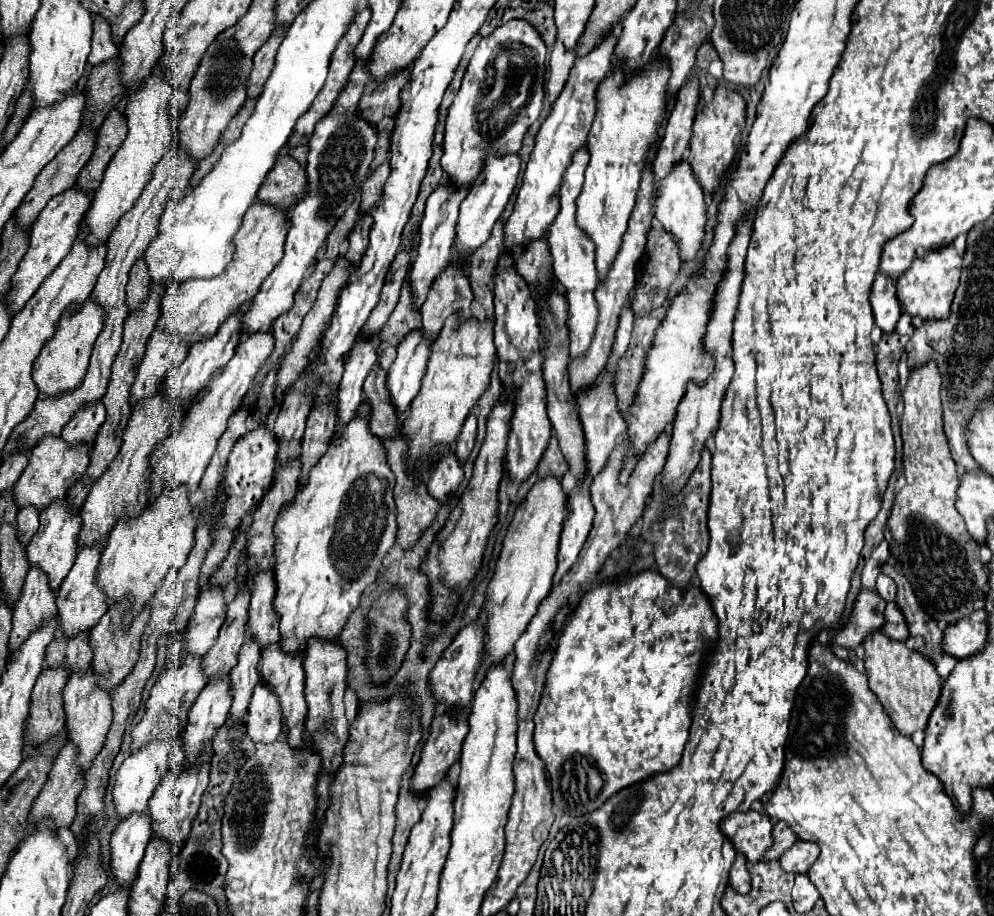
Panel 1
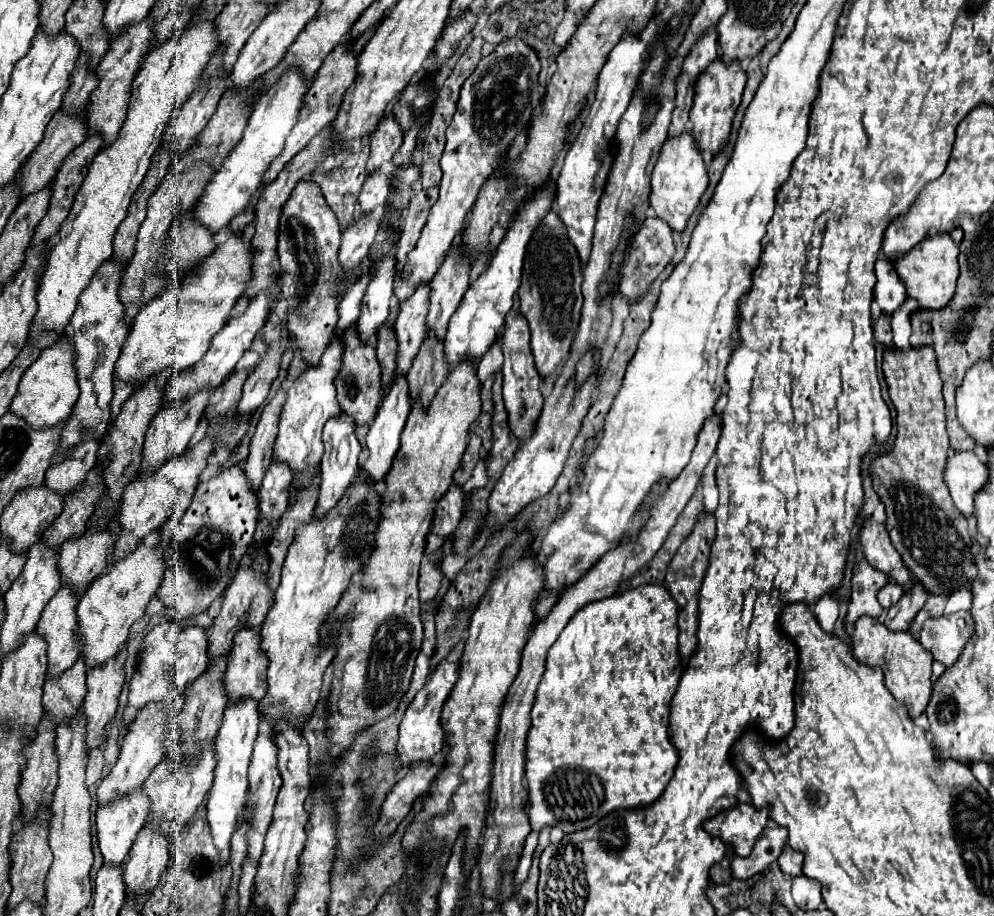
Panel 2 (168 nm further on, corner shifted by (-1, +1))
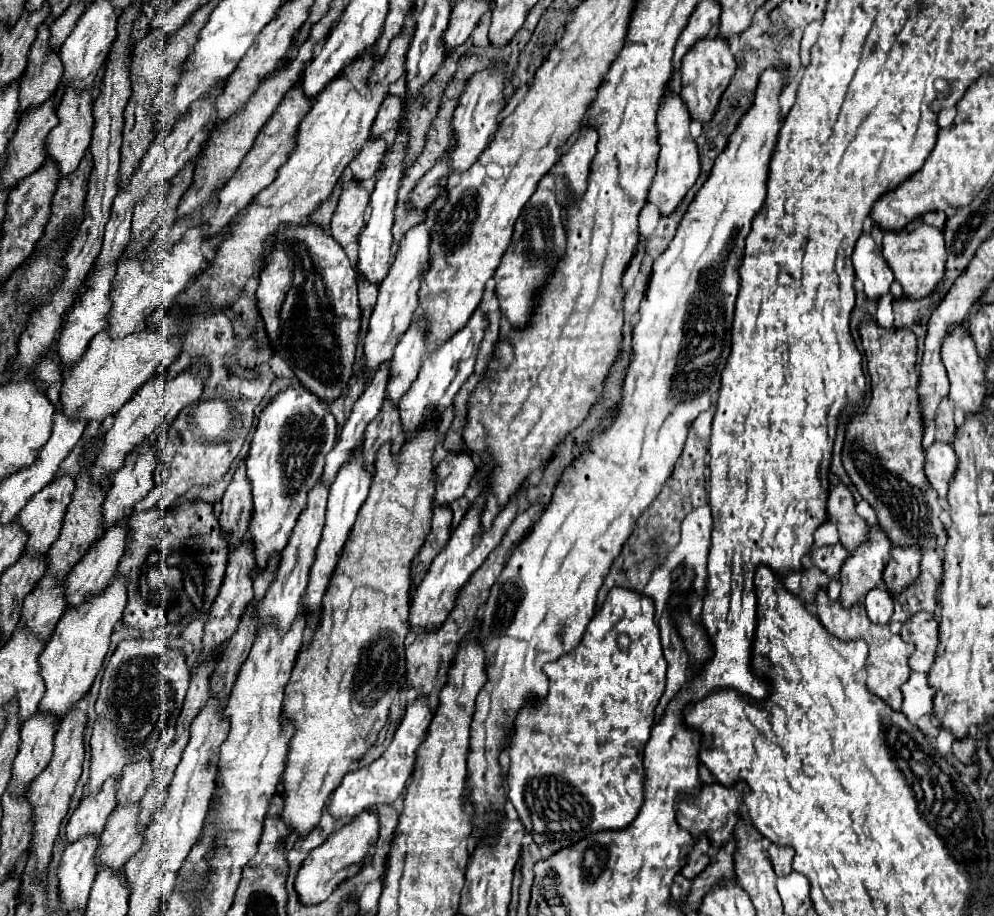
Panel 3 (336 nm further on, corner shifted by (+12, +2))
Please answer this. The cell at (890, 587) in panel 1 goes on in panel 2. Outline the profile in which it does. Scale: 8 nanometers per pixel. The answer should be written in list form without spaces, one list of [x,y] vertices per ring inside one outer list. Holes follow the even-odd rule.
[[[888,583],[886,587],[882,587],[878,591],[878,601],[880,601],[880,605],[884,609],[890,609],[894,603],[898,603],[898,599],[902,597],[902,593],[904,593],[904,589],[900,589],[896,583]]]

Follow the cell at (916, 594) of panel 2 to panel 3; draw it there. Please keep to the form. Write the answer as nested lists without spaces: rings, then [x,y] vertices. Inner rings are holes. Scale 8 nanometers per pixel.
[[[893,548],[891,560],[887,562],[885,572],[883,572],[885,588],[893,596],[907,590],[921,574],[919,562],[921,562],[921,550],[919,548]]]

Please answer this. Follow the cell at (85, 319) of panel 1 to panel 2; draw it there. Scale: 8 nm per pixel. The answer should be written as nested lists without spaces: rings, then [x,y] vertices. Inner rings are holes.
[[[64,335],[64,347],[50,347],[48,351],[44,351],[44,355],[40,355],[40,359],[36,359],[36,363],[32,363],[32,367],[28,367],[28,371],[22,375],[18,383],[18,393],[10,403],[10,413],[24,419],[36,431],[56,427],[58,423],[62,423],[76,403],[78,387],[76,371],[72,367],[70,345],[72,343],[68,335]]]

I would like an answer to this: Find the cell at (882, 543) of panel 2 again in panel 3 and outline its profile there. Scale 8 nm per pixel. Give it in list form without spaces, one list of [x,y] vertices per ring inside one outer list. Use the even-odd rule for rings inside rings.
[[[845,484],[831,486],[829,502],[827,502],[827,518],[835,522],[841,536],[841,544],[849,552],[855,552],[857,546],[863,544],[863,538],[867,538],[871,530],[867,520],[855,512],[853,494]]]

